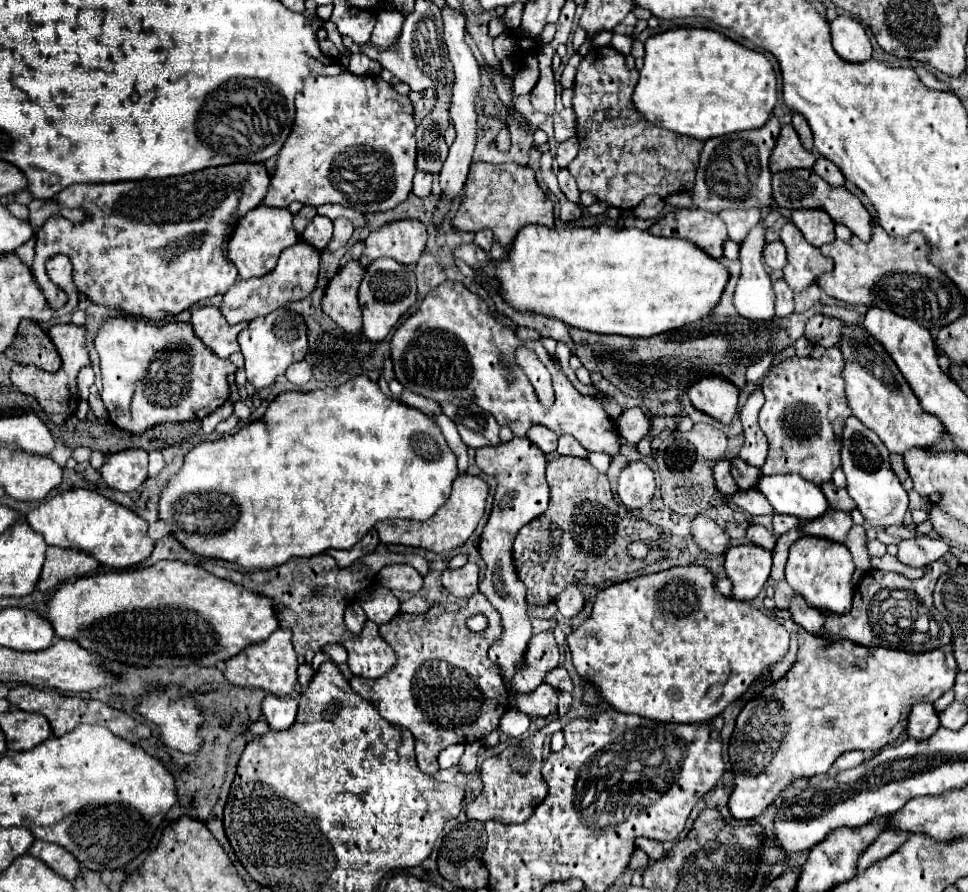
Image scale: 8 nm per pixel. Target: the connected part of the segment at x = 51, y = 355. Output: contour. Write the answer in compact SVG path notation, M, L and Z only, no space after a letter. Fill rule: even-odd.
M22 320L18 326L16 340L10 346L12 350L6 350L4 354L14 360L16 364L24 366L38 366L46 372L58 372L62 366L60 354L56 346L52 344L50 336L32 320ZM18 352L22 352L24 358L18 358Z

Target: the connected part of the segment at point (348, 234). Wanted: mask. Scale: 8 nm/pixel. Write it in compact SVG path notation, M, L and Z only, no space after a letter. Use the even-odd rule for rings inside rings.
M336 218L336 220L334 220L334 234L332 234L332 240L328 242L326 250L336 252L336 250L340 250L342 246L346 246L348 240L352 238L352 232L354 232L352 222L348 222L346 218Z

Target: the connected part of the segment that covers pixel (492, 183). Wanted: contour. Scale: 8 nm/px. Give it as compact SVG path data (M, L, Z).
M471 162L462 202L456 216L452 218L452 230L474 234L488 228L494 232L496 242L504 250L508 250L520 228L524 228L526 224L540 224L546 228L554 226L552 202L536 184L534 170L518 164Z

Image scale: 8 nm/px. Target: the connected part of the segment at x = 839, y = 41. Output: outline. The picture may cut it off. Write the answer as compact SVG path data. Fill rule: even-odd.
M838 16L830 22L832 46L848 62L862 62L872 56L872 44L862 24L850 16Z

